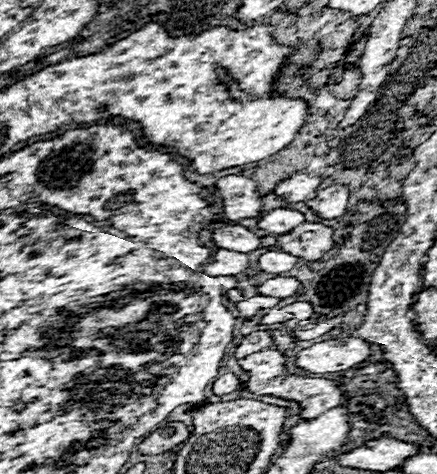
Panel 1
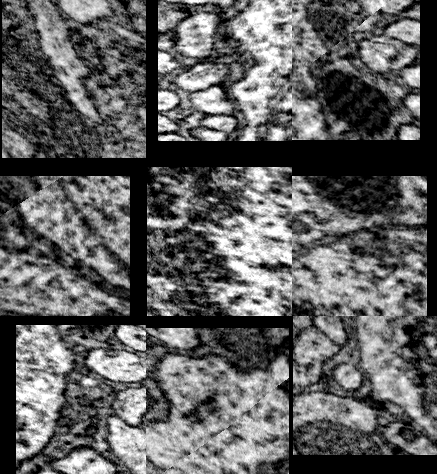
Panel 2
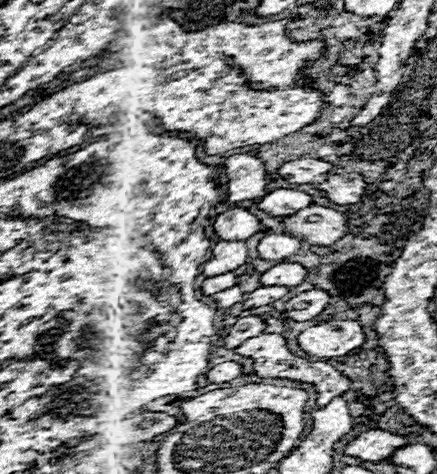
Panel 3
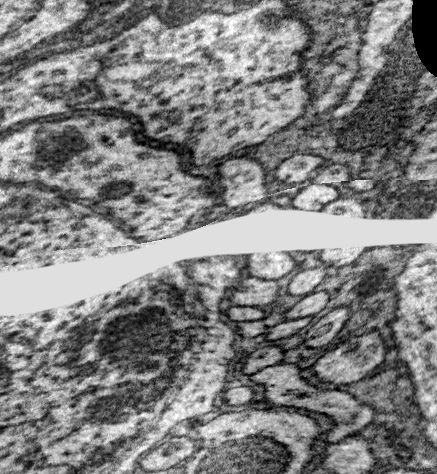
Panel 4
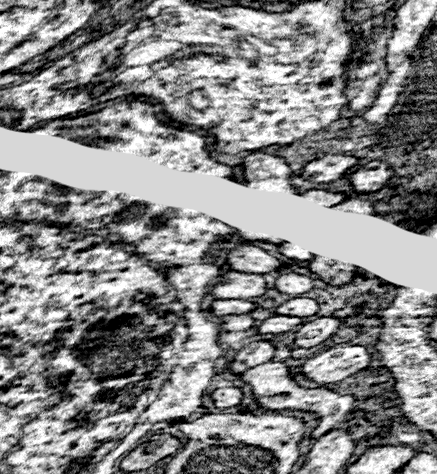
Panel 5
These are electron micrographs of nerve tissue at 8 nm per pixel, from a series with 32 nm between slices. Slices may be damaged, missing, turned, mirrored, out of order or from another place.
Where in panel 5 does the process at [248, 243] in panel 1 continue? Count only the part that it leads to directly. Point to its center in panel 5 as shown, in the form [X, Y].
[252, 260]

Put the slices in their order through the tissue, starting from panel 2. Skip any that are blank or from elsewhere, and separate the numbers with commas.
2, 1, 3, 4, 5

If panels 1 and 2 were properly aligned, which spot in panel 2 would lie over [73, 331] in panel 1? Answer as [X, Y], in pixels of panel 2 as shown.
[203, 190]

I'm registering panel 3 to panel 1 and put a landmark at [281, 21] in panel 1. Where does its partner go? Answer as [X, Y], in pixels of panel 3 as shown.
[293, 22]

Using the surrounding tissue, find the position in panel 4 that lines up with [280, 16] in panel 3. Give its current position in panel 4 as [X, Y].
[253, 6]

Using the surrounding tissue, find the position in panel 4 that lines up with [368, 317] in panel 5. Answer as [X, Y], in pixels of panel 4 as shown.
[383, 286]

